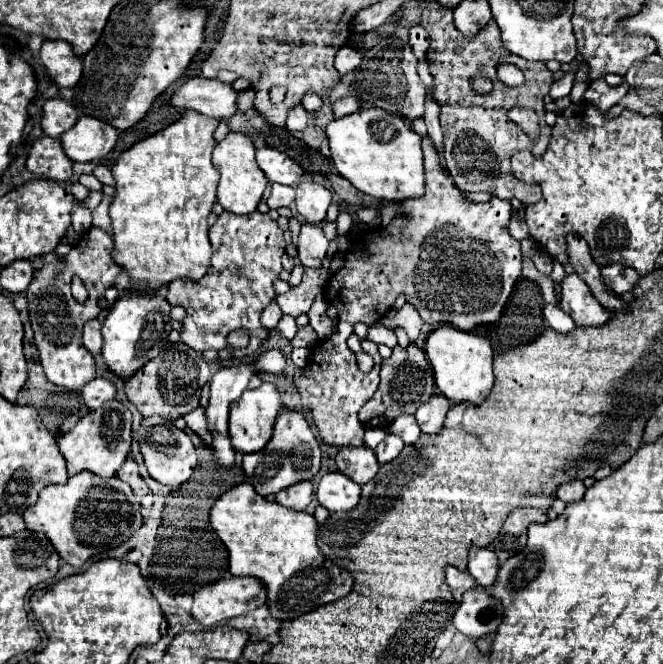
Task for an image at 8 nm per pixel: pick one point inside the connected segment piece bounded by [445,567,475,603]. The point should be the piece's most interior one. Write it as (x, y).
(459, 581)

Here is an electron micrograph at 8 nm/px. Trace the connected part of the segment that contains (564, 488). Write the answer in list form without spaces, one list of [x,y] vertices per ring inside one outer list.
[[[571,479],[567,483],[563,483],[559,489],[557,489],[557,495],[561,497],[561,501],[569,503],[569,501],[579,501],[583,495],[585,495],[585,485],[581,479]]]

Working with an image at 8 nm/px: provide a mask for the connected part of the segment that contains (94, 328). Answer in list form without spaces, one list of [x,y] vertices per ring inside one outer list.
[[[97,319],[89,321],[83,329],[83,345],[91,351],[93,357],[101,355],[101,347],[103,347],[103,337],[101,337],[101,323]]]

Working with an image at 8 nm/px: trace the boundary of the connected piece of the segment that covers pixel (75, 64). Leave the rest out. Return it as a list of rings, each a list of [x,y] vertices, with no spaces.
[[[43,41],[39,57],[57,87],[75,87],[81,79],[81,57],[77,57],[65,41]]]

